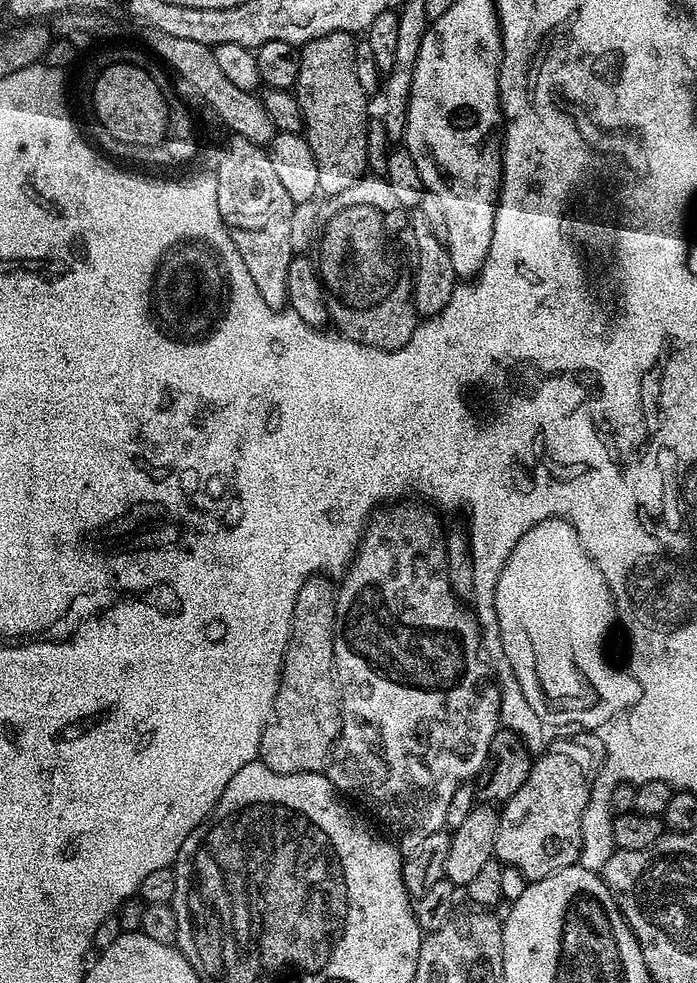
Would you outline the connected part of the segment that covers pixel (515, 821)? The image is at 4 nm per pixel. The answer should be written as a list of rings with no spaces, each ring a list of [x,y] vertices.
[[[556,740],[546,748],[539,753],[541,756],[535,757],[530,774],[526,782],[522,782],[518,794],[510,797],[507,804],[499,809],[500,821],[494,842],[495,859],[501,865],[518,870],[529,882],[546,878],[563,868],[573,867],[579,861],[584,811],[588,808],[592,783],[596,781],[598,771],[597,753],[595,756],[586,745],[576,740]]]

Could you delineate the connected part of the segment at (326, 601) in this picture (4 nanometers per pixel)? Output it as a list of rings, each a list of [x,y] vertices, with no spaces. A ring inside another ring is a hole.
[[[327,575],[311,576],[298,590],[298,598],[292,615],[292,633],[288,636],[288,648],[284,652],[284,665],[280,667],[280,685],[274,698],[272,717],[260,739],[259,759],[270,770],[282,774],[299,772],[324,772],[332,754],[332,745],[340,737],[340,694],[336,683],[336,594],[334,584]]]

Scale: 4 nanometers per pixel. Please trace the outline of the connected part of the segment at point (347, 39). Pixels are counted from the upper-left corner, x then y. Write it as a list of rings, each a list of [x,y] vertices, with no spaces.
[[[335,32],[322,38],[314,38],[300,48],[300,65],[294,89],[298,106],[304,119],[303,135],[318,162],[318,186],[325,197],[342,194],[349,186],[354,186],[369,171],[367,162],[367,132],[370,119],[369,97],[358,82],[358,70],[354,70],[358,40],[353,33]]]

